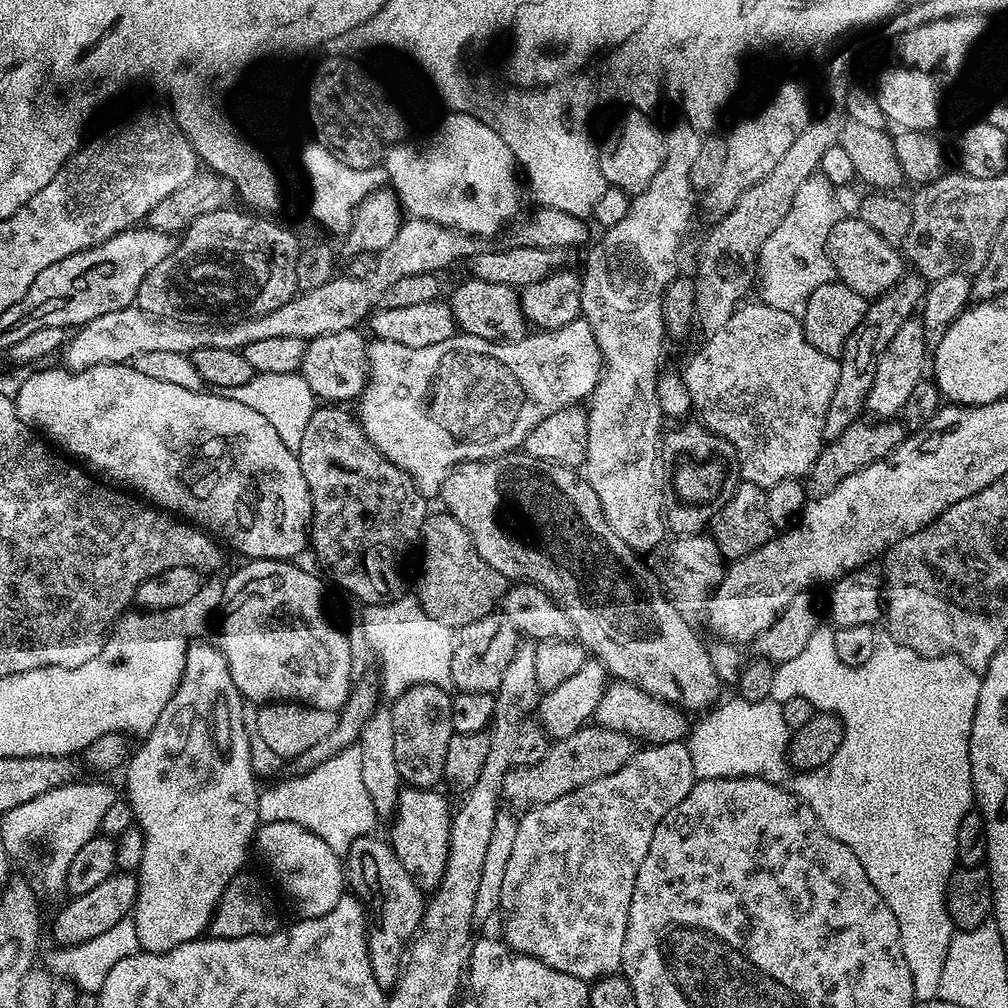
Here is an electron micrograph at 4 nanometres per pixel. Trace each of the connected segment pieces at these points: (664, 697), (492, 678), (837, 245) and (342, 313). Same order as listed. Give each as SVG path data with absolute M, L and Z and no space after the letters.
M523 450L507 452L501 456L491 456L489 460L471 460L460 464L448 473L448 477L445 478L440 487L438 500L439 503L444 503L441 504L443 511L458 518L458 522L462 522L462 526L470 534L474 550L478 550L478 554L482 558L482 562L486 562L486 566L494 566L494 570L498 570L498 574L502 574L509 582L538 585L543 592L548 593L560 605L561 610L568 615L574 626L575 639L583 644L585 649L599 660L615 679L637 684L639 688L651 693L652 696L657 696L665 704L674 704L688 714L693 714L692 712L696 712L695 714L703 713L705 710L711 709L721 699L722 685L718 674L714 674L714 666L710 662L710 654L708 653L708 644L696 637L696 632L688 625L687 618L675 608L677 605L665 595L659 583L656 585L652 581L651 574L644 572L643 566L640 565L641 557L633 548L626 546L626 542L622 542L622 538L618 538L618 534L614 534L614 530L610 530L610 522L606 522L606 518L602 514L602 502L598 502L598 494L594 494L592 487L577 469L567 468L564 464L554 464L550 460L539 460Z
M497 610L483 616L478 622L470 622L459 629L454 646L454 662L450 662L452 684L462 692L495 693L506 666L510 665L518 645L518 633L514 622Z
M852 214L845 215L843 220L832 227L832 232L828 235L828 256L832 259L839 283L850 286L850 290L865 298L881 296L886 290L893 288L906 271L906 260L901 249L886 242L882 234L870 230L866 222Z
M411 217L403 221L393 240L377 256L372 268L363 276L334 276L320 287L297 294L290 302L268 314L252 316L248 320L234 320L223 326L193 327L151 316L135 306L114 310L94 318L89 324L71 333L62 349L63 367L81 372L98 364L123 364L140 354L154 350L170 350L191 354L200 347L222 347L241 350L257 340L273 337L300 338L304 341L324 333L356 328L371 315L374 305L382 299L387 289L399 279L420 273L439 273L450 264L469 260L474 254L485 253L491 243L481 236L472 236L455 228L443 227L428 219Z

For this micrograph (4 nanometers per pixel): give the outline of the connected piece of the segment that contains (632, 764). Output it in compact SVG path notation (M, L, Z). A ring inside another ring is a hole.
M675 740L665 744L644 746L622 770L614 770L614 774L606 774L606 778L598 778L594 782L586 782L586 786L578 786L578 790L570 790L570 794L562 794L562 798L554 798L554 802L546 802L537 808L527 809L517 819L517 834L514 848L506 863L506 872L502 879L502 892L499 911L504 914L504 933L502 939L513 953L530 958L538 958L538 962L546 962L554 970L562 970L562 974L570 974L585 982L595 982L601 976L610 976L621 971L622 946L626 942L626 926L630 918L630 898L634 894L634 882L638 878L638 866L642 866L642 858L650 850L650 842L654 838L654 830L658 822L686 794L690 794L692 785L697 781L694 766L690 762L687 743Z

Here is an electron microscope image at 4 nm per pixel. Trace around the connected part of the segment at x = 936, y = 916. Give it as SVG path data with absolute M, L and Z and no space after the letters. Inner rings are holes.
M827 627L816 628L810 642L806 642L802 654L797 654L795 658L790 658L790 662L776 668L773 693L784 692L782 694L784 700L806 698L812 704L813 709L831 712L842 725L842 732L844 728L844 741L841 742L840 749L832 757L829 755L820 768L814 769L813 772L797 771L792 784L790 783L790 788L798 799L806 802L806 806L810 806L810 810L814 810L820 825L835 840L850 846L850 850L854 850L858 862L862 862L862 870L866 874L866 878L870 878L874 890L878 890L878 894L882 894L886 906L890 906L890 910L894 910L894 918L898 918L902 954L906 954L906 966L910 966L910 978L914 978L914 994L917 1001L935 1000L940 994L942 965L946 963L946 950L950 950L954 931L954 925L948 913L948 903L944 899L948 893L948 879L952 877L958 867L956 859L958 826L962 826L962 818L966 818L966 814L973 811L974 808L972 767L970 766L970 730L974 722L974 710L978 706L982 676L981 673L970 670L970 666L966 666L966 662L962 662L954 655L923 656L910 650L910 646L902 646L891 638L881 639L876 645L873 656L862 666L857 668L846 666L838 658L838 654L834 654L834 631L831 627Z

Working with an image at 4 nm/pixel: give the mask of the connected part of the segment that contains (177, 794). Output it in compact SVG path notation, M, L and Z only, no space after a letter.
M201 642L189 643L188 649L186 650L186 662L184 663L184 673L182 678L178 682L178 686L174 690L174 694L170 698L170 702L166 702L166 706L162 710L162 714L158 718L156 725L151 728L147 736L143 737L142 743L144 744L135 749L132 753L132 759L128 761L126 765L126 773L128 772L128 777L125 778L124 784L128 787L128 793L126 793L126 799L128 804L132 807L132 813L136 815L135 827L142 830L144 835L144 849L142 850L142 866L140 867L139 873L136 876L136 906L134 909L134 919L136 922L136 929L138 930L138 942L140 943L141 949L146 952L169 952L174 950L178 946L182 946L186 942L191 940L201 939L209 931L210 925L212 923L212 916L216 912L216 907L218 902L222 898L222 894L226 890L226 886L230 886L230 882L233 880L238 873L245 871L246 865L244 864L248 860L248 852L250 856L250 849L253 847L256 838L256 829L261 823L260 818L260 792L256 784L258 784L258 777L251 770L251 758L250 758L250 742L249 733L250 728L244 725L244 707L246 707L246 701L243 696L241 696L238 686L234 686L234 678L230 678L230 666L228 665L228 660L224 657L223 651L219 647L216 648L212 644L200 644Z

